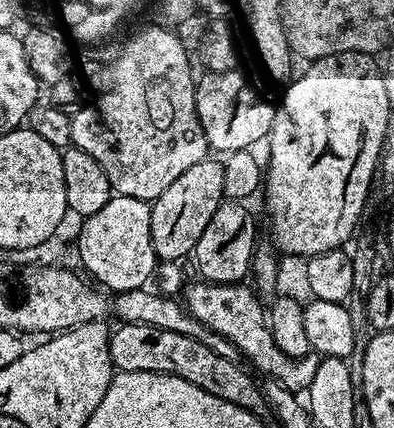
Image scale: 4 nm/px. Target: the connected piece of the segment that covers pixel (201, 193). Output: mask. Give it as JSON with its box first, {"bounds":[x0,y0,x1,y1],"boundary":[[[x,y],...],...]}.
{"bounds":[151,161,224,262],"boundary":[[[211,161],[198,162],[193,164],[193,168],[181,172],[181,176],[177,176],[177,180],[173,180],[173,184],[169,184],[169,188],[165,188],[165,192],[161,192],[161,196],[151,202],[151,240],[153,252],[159,262],[179,262],[186,254],[187,257],[194,255],[197,240],[201,240],[201,232],[205,232],[205,224],[209,224],[213,212],[224,201],[223,168],[218,161]]]}

